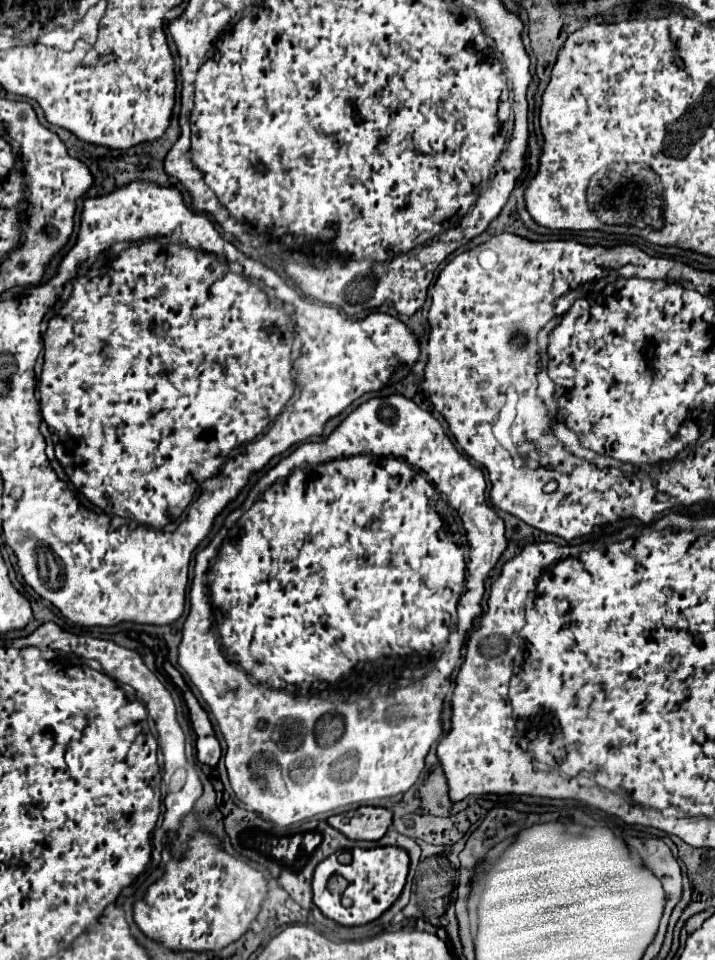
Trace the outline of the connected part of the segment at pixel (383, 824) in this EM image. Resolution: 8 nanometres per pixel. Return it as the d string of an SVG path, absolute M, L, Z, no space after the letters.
M358 807L348 813L332 815L326 821L348 839L378 841L390 827L392 813L382 807Z

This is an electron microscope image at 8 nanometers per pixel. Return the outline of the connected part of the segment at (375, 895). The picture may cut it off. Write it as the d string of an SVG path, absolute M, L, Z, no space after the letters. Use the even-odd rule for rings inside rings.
M376 847L376 849L354 849L352 851L352 863L341 864L338 860L339 852L335 852L321 861L312 877L312 891L314 891L314 905L320 907L320 911L338 921L340 925L364 925L374 919L378 919L402 893L402 887L406 883L408 875L408 853L400 847ZM332 875L342 875L348 881L348 887L344 891L344 897L350 901L348 907L338 907L342 897L336 897L328 893L327 882Z

